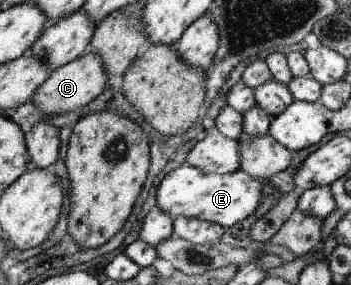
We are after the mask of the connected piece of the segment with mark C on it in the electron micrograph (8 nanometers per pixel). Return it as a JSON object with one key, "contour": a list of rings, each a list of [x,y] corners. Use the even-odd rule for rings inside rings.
{"contour":[[[84,52],[77,59],[49,72],[48,78],[36,89],[31,103],[46,116],[72,114],[83,109],[107,87],[108,77],[103,73],[100,59]]]}

